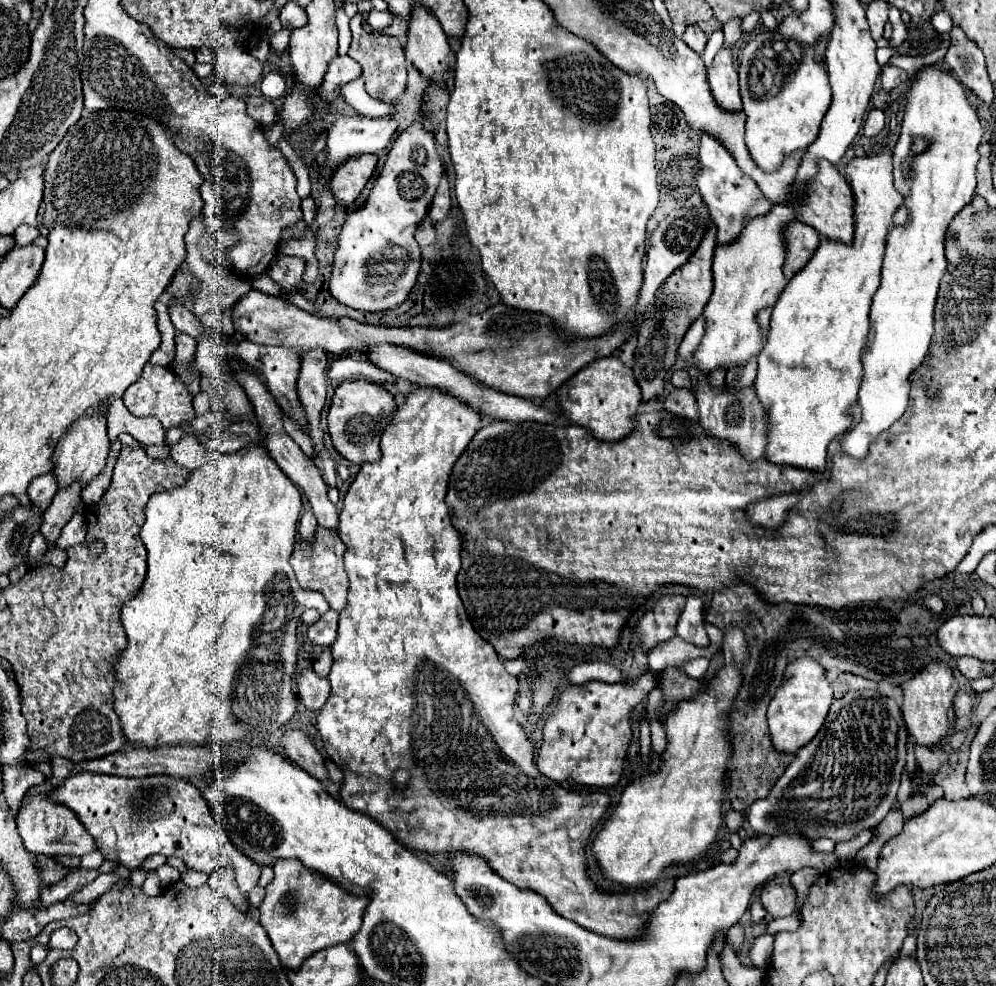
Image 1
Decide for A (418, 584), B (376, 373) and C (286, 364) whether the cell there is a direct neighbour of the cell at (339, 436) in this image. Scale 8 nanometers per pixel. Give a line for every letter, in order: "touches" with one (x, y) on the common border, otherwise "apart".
A: touches (380, 440)
B: touches (362, 379)
C: apart

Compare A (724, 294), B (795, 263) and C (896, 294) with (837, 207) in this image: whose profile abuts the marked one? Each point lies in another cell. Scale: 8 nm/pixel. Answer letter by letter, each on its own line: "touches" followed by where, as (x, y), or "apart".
A: touches (795, 212)
B: touches (811, 226)
C: apart

